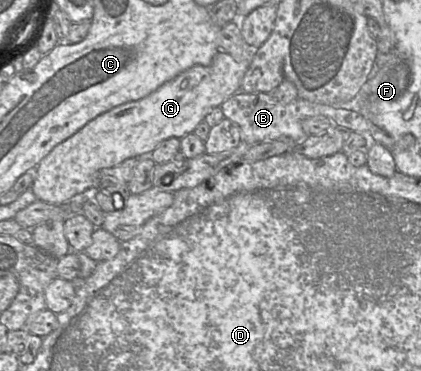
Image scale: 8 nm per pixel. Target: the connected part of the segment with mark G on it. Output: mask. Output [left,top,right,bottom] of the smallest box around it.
[31,44,258,205]

